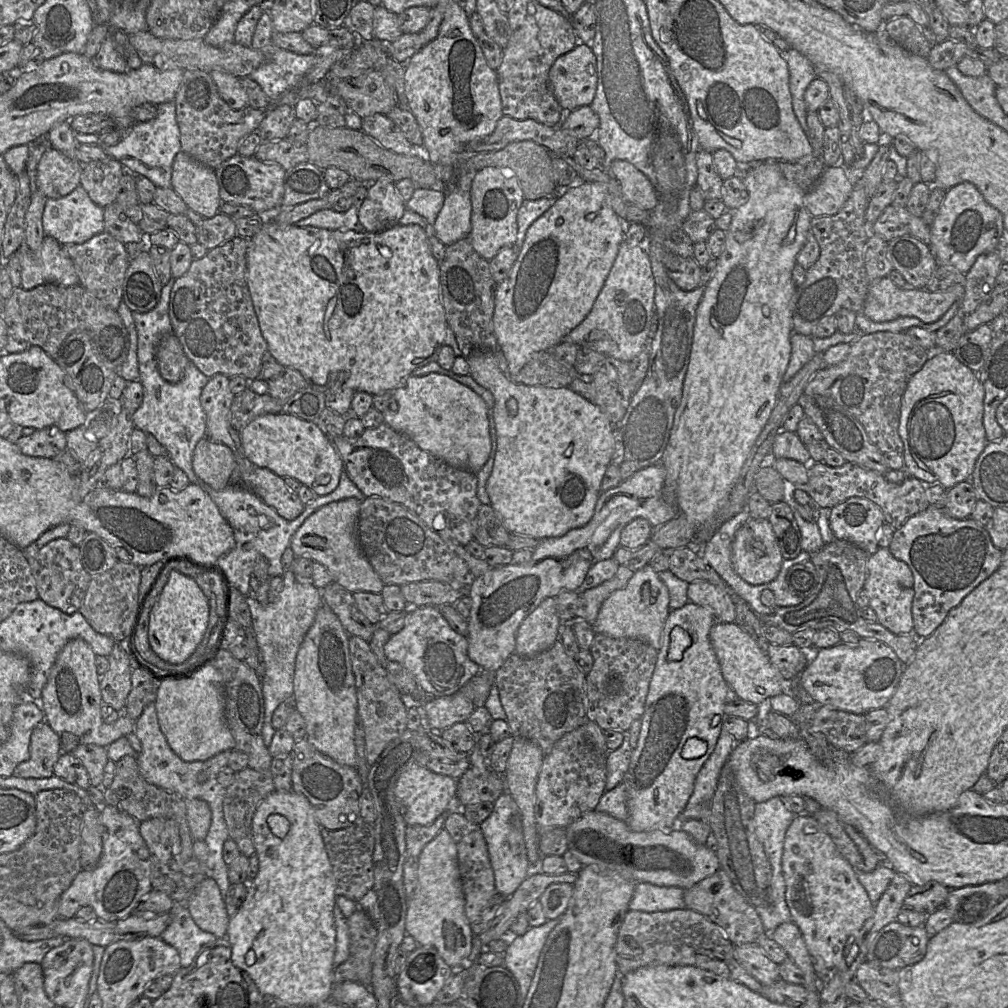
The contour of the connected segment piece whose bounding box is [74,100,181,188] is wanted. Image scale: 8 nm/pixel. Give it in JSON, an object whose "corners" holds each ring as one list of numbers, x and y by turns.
{"corners":[[175,101,159,104,156,108,157,115,154,119,147,122,135,122,125,137,114,146,102,145,97,134,82,134,74,131,74,138,79,144,102,147,109,157,119,161,128,172,148,178,156,187,171,188,173,161,181,151]]}

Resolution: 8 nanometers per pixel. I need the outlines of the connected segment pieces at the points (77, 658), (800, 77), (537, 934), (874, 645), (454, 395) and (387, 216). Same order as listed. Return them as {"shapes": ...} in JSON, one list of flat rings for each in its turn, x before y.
{"shapes":[[[75,638,69,641,56,658,41,699,34,700,44,713,44,721,59,736,62,753,71,753,81,744,95,744,107,748,117,739,134,732,136,721,127,715,119,715,119,719,113,724,103,722,100,715,100,677,96,671,95,660,94,651,84,639]],[[790,47,781,52,789,68,789,86,792,95,793,111,797,120,808,136,807,107,804,94,809,84,817,77,812,64,796,49]],[[561,917,548,920,538,927,530,927,526,934,518,936,509,945,504,955,504,966,516,978,524,1000,533,980,540,953,550,932,558,925]],[[860,639,856,643,839,642,837,645,809,651,810,661,799,676,799,685,813,698,818,706,829,706,837,710,854,714,866,714,869,711,885,707,893,696,905,665,894,650,878,640]],[[429,373,419,377,409,375,392,390,392,395,398,408,383,413,386,425,411,439,421,450,452,467,476,474,485,465,491,452,490,424,487,405,476,392,448,376]],[[381,179,368,189,358,209,358,219,366,232,378,233,397,225,405,210,406,204,395,183]]]}

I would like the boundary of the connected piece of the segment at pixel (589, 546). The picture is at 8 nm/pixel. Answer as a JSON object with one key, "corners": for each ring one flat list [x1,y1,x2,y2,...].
{"corners":[[660,463,640,469,617,487,600,494,594,515,583,527,570,530,563,536,543,539,533,551,532,559,523,564,507,564,491,567,479,576,467,589,472,601,468,619,468,650,470,660,478,664,482,671,495,673,515,653,516,634,523,620,532,613,546,598,556,598,563,591,578,592,590,568,599,561,613,557,620,547,620,535,623,528,636,518,644,518,653,528,659,527,677,517,678,510,663,498,666,471]]}

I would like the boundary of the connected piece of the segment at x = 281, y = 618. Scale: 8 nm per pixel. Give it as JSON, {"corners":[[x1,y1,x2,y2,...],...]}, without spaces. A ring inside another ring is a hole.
{"corners":[[286,569,283,574,283,589,273,603,261,604,253,595,246,598,252,618,252,629,263,659,265,673,261,679,264,698,264,723,262,736,267,748,275,734,272,727,272,716,275,709,294,694,293,680,296,657,304,637,312,626,319,607,324,603,322,591,312,583,300,583,294,573]]}

